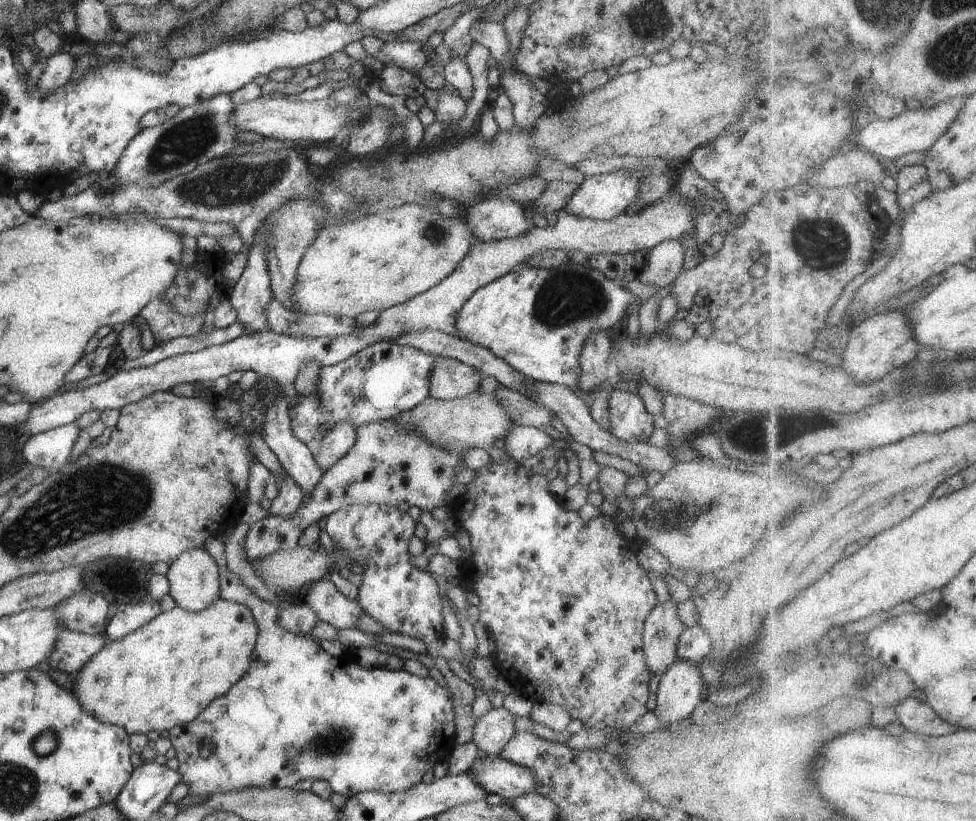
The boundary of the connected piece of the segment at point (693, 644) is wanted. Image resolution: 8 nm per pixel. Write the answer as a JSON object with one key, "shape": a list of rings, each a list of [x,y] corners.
{"shape":[[[700,626],[685,629],[679,634],[676,647],[677,660],[690,661],[697,665],[711,654],[712,641],[710,635]]]}

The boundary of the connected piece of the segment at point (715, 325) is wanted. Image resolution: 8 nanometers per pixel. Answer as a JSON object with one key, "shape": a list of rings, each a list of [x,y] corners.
{"shape":[[[812,183],[787,188],[780,191],[778,194],[769,193],[764,195],[764,198],[754,206],[751,206],[740,218],[741,225],[737,226],[733,231],[724,235],[725,242],[723,248],[717,252],[717,255],[710,260],[703,260],[700,266],[696,266],[693,269],[687,269],[682,271],[674,282],[669,286],[670,295],[672,295],[678,303],[680,310],[686,310],[689,312],[690,308],[694,306],[694,296],[700,288],[706,288],[710,290],[710,314],[712,321],[712,338],[716,341],[723,343],[734,343],[742,346],[744,350],[752,352],[762,352],[769,350],[792,350],[792,352],[800,353],[801,355],[807,355],[808,352],[812,352],[816,346],[816,340],[818,340],[818,334],[822,330],[829,330],[828,318],[830,318],[830,312],[832,308],[836,306],[836,302],[842,298],[842,292],[846,290],[846,286],[858,278],[860,274],[864,274],[870,266],[875,256],[872,256],[872,246],[874,246],[874,240],[884,240],[888,228],[894,223],[892,219],[888,217],[888,212],[884,211],[884,204],[880,204],[880,200],[877,200],[874,194],[868,192],[862,192],[858,185],[848,185],[845,187],[828,187],[816,185]]]}

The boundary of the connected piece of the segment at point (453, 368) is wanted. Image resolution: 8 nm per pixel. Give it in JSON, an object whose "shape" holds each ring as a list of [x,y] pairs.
{"shape":[[[436,357],[429,376],[433,399],[459,399],[478,390],[483,376],[478,369],[446,357]]]}

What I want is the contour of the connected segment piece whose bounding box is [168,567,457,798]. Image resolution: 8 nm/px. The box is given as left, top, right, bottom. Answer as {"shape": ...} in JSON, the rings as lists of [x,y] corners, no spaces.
{"shape":[[[226,567],[219,571],[220,598],[227,601],[243,604],[249,607],[258,625],[258,638],[252,652],[251,663],[244,676],[236,681],[222,696],[216,697],[192,722],[181,724],[168,731],[172,748],[176,750],[175,758],[178,759],[178,772],[182,779],[180,783],[186,784],[189,794],[192,796],[212,796],[216,793],[239,791],[250,787],[270,787],[292,789],[301,780],[326,780],[333,792],[342,796],[354,796],[364,791],[378,791],[379,793],[395,793],[411,789],[422,780],[426,772],[433,770],[440,762],[448,761],[456,743],[456,726],[454,724],[454,706],[452,705],[451,693],[443,688],[433,678],[421,679],[409,673],[403,668],[391,669],[390,667],[363,667],[354,660],[350,654],[342,653],[340,657],[334,657],[322,649],[320,642],[308,635],[297,635],[284,630],[278,623],[277,618],[280,610],[268,602],[256,597],[246,586],[243,586],[234,573]]]}

